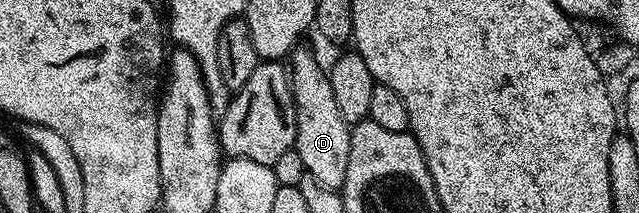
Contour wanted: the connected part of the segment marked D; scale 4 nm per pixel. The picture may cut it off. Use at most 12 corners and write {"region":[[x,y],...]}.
{"region":[[305,47],[289,56],[293,150],[342,192],[351,127],[330,74]]}

